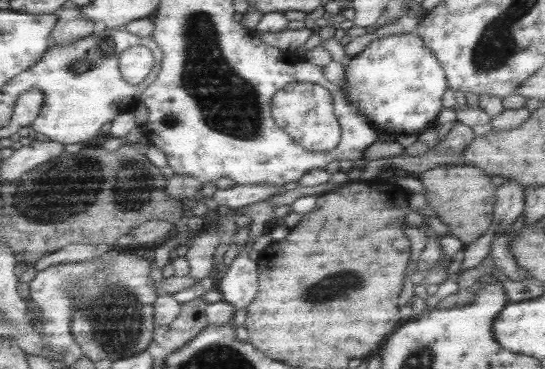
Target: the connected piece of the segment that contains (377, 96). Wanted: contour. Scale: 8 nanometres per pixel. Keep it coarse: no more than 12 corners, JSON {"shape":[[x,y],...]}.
{"shape":[[420,35],[376,38],[345,69],[374,129],[414,135],[449,80]]}

